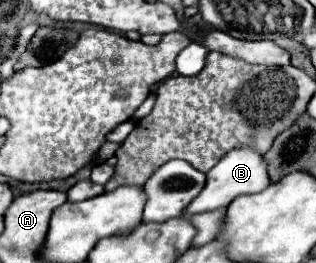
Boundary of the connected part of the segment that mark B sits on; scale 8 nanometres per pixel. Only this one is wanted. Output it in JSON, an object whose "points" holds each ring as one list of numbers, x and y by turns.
{"points":[[250,148,230,150,230,154,226,154,206,174,206,186,204,186,202,194,198,194,198,198,194,198,194,202,190,202,190,206,186,206,186,210,182,212,182,216,184,218,190,218,190,216,200,214,200,212,212,212,212,210,218,210,218,208,226,208,234,198,238,198,242,194,262,192,268,184,270,184,270,180,268,180,266,162,264,162,262,154,258,154,258,152,250,150]]}

